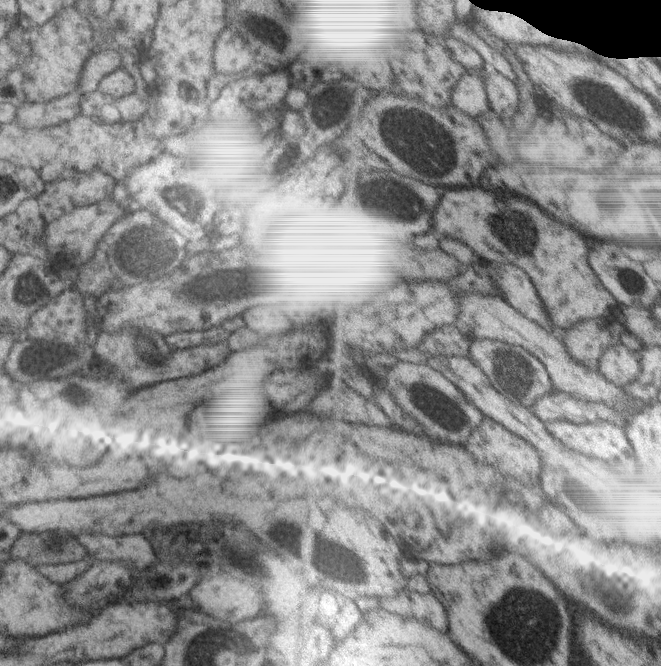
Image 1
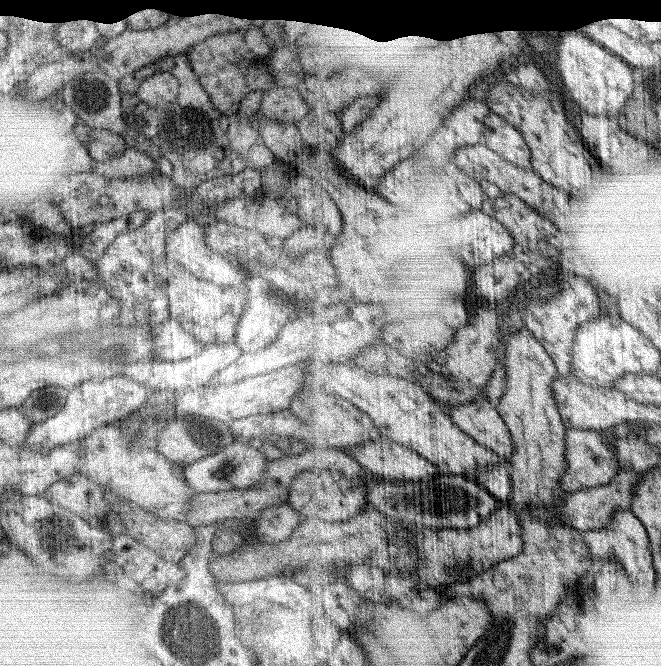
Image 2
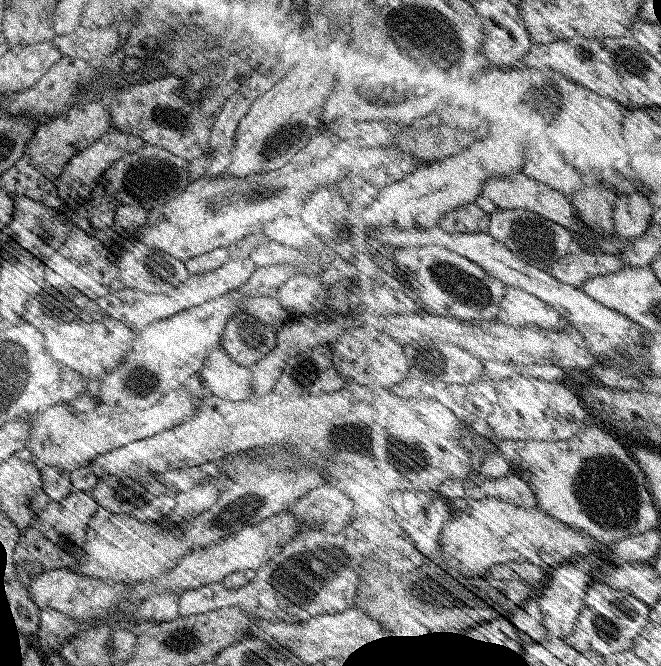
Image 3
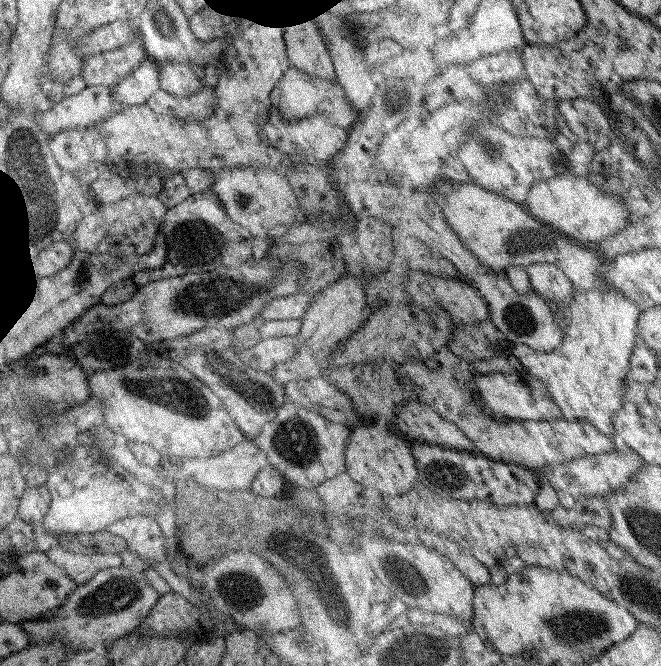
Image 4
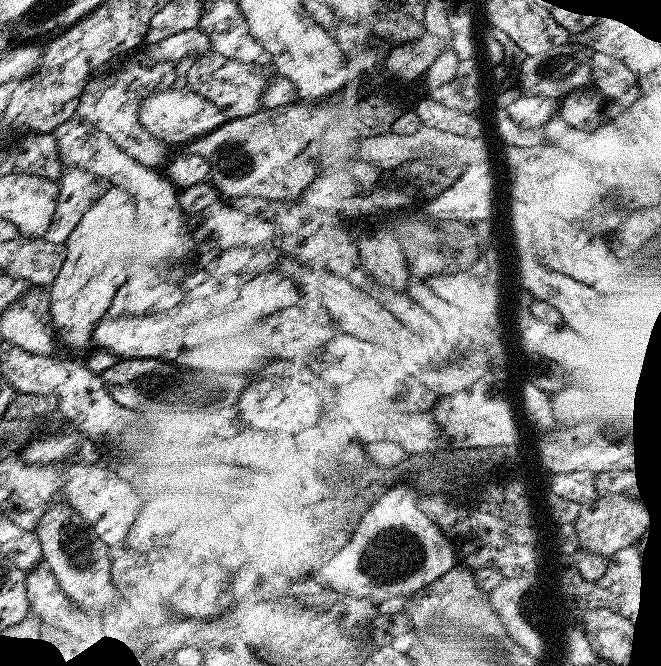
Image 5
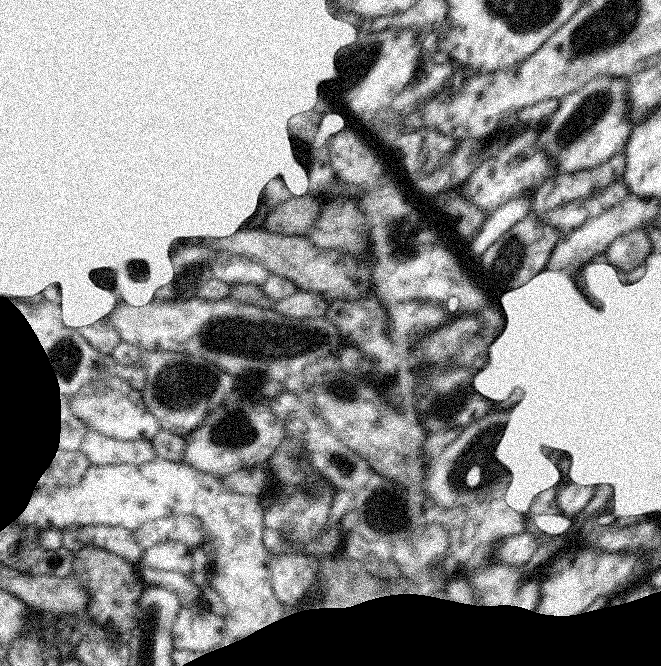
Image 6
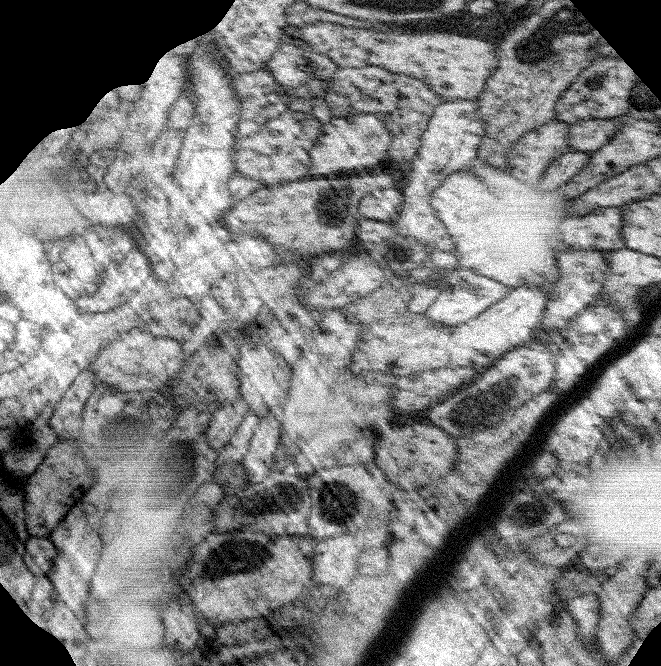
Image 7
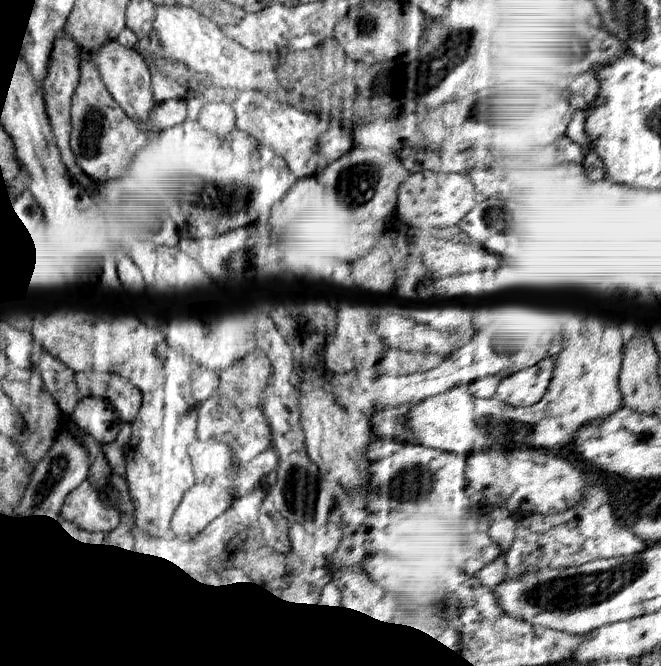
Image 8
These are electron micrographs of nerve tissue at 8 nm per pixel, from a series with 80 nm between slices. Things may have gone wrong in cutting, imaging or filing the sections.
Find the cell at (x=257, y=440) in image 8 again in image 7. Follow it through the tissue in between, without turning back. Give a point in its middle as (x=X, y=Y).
(x=121, y=281)

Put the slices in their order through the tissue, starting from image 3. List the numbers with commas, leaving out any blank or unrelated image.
3, 1, 6, 8, 4, 7, 5, 2

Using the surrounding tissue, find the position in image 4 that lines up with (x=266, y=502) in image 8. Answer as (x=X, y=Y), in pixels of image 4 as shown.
(x=362, y=79)

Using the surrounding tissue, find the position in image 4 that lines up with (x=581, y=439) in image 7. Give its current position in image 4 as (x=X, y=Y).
(x=508, y=628)

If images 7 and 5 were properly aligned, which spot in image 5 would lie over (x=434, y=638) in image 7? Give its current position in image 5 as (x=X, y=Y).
(x=338, y=620)

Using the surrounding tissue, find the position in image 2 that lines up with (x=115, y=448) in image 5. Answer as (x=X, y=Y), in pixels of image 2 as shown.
(x=465, y=570)

